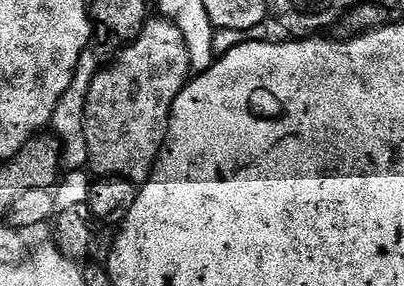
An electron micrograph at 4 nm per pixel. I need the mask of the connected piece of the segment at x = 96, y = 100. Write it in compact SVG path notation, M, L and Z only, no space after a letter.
M154 17L146 21L141 35L125 47L129 54L122 49L120 52L125 55L125 58L119 54L116 55L116 59L121 62L121 66L115 66L117 70L109 64L105 66L109 72L109 74L105 72L105 78L100 78L98 74L94 76L97 86L94 84L90 86L93 102L85 102L85 114L93 114L93 122L89 122L89 138L86 142L93 142L92 158L97 158L97 162L101 162L101 176L105 176L109 170L121 170L119 178L128 178L137 184L144 182L151 172L155 158L153 145L156 142L158 145L159 142L157 125L160 122L162 125L169 107L191 74L188 52L185 50L184 37L180 28L167 17Z

